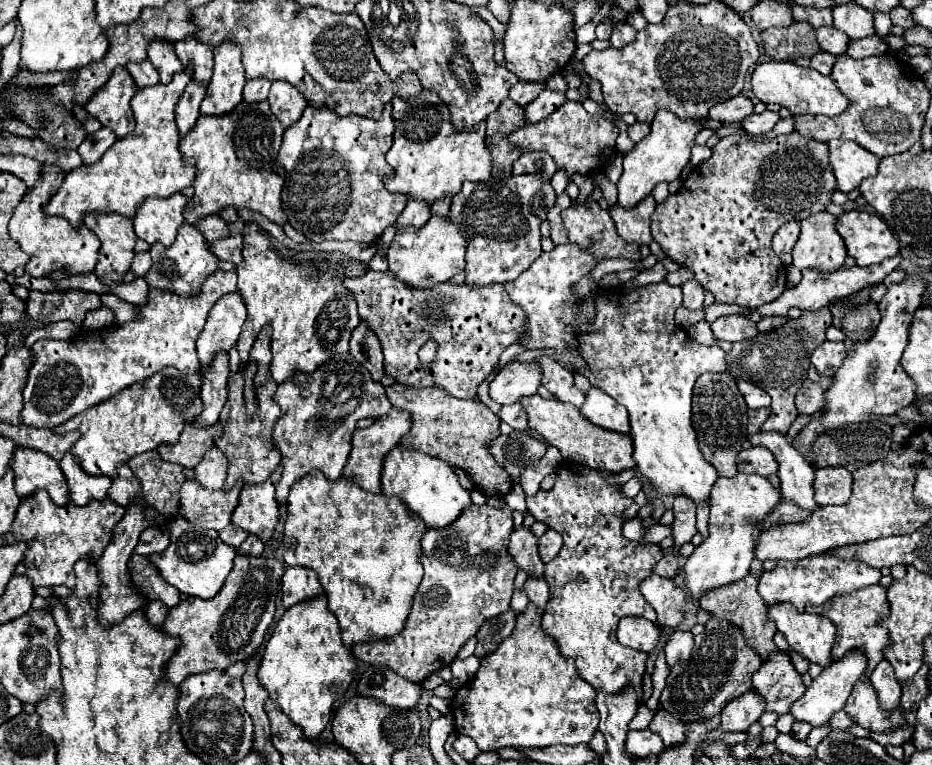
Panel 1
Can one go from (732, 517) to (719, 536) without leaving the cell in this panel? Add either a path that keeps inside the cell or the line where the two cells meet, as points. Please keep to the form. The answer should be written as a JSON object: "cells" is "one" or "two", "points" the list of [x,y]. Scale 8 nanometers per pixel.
{"cells":"one","points":[[726,526]]}

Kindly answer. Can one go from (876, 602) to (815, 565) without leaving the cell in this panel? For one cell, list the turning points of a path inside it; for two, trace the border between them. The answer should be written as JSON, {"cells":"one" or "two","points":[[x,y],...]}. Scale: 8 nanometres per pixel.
{"cells":"two","points":[[805,611],[809,603],[819,606],[830,600],[830,598],[834,598],[834,596],[852,593],[860,590],[860,588],[879,583]]}

